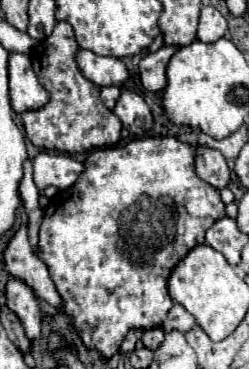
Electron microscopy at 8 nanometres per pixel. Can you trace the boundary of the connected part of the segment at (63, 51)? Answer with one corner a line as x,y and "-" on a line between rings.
59,21
53,33
39,41
31,49
33,71
37,73
41,85
49,91
49,103
39,111
23,113
23,127
29,141
35,147
47,151
65,151
65,153
87,153
101,147
113,147
121,139
119,117
107,109
99,97
99,87
85,79
75,63
75,53
79,45
75,41
73,29
69,23

